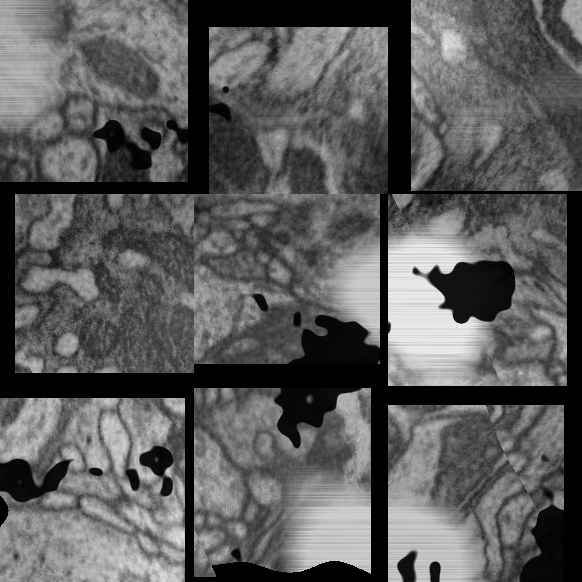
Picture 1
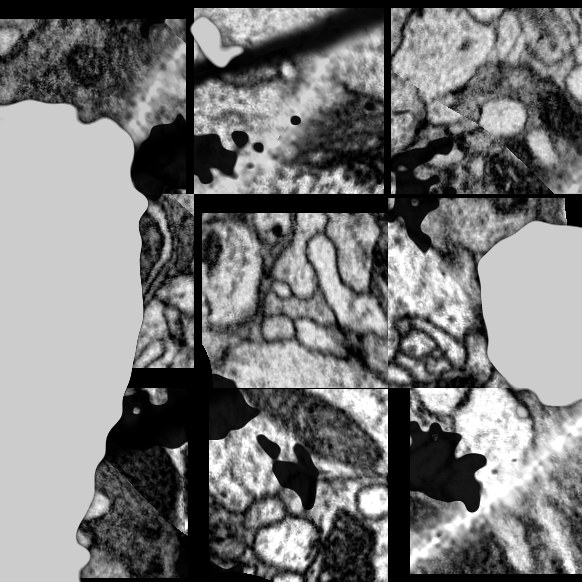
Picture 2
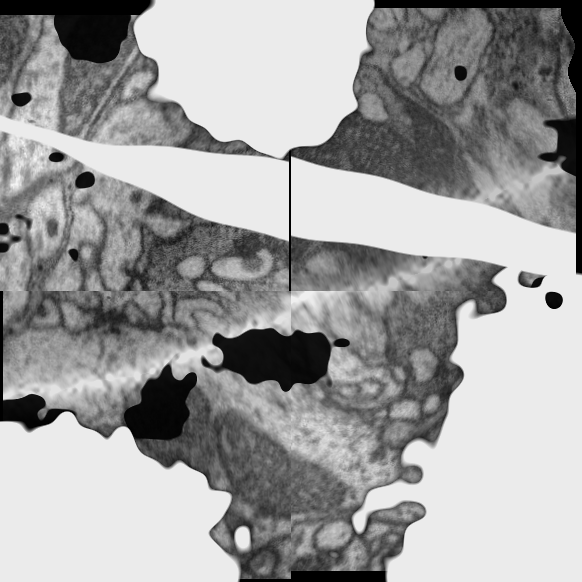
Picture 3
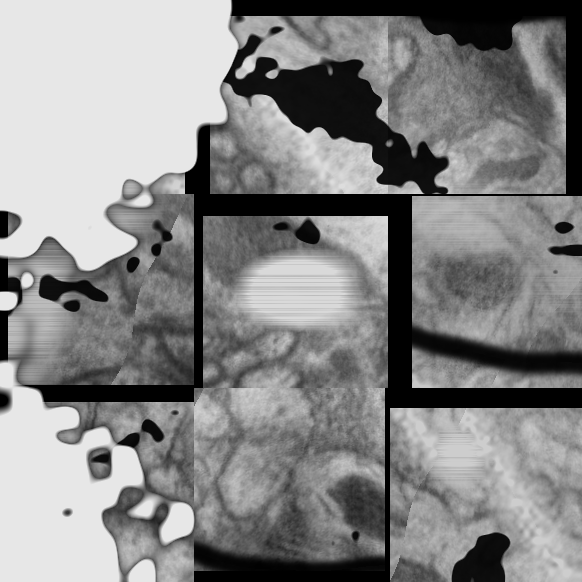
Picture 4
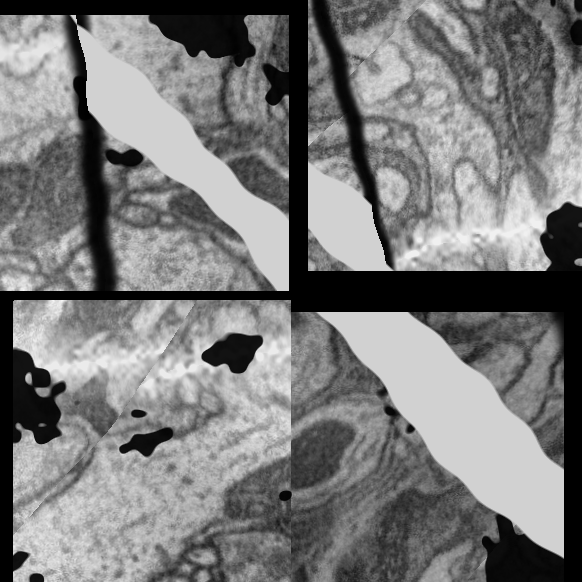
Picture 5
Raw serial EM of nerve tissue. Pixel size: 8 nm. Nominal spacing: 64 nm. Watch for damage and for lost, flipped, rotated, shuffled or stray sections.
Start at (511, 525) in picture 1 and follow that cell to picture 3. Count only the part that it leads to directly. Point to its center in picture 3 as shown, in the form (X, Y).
(139, 83)

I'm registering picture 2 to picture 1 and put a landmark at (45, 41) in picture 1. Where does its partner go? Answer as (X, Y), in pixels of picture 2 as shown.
(265, 407)

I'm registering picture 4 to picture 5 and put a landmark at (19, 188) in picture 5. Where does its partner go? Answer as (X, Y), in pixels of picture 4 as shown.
(266, 244)

